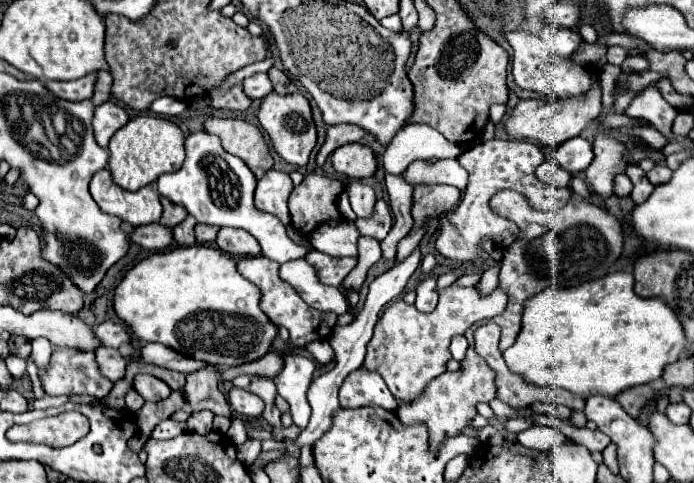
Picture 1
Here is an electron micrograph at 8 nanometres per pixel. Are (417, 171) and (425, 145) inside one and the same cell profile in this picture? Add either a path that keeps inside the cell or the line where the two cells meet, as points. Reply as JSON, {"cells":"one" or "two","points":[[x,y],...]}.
{"cells":"two","points":[[402,175],[403,172],[405,172],[405,169],[408,169],[408,166],[412,164],[413,161],[429,161],[458,157]]}

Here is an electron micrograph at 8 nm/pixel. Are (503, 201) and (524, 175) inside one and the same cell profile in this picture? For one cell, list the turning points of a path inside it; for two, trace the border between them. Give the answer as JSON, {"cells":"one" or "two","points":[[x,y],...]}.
{"cells":"two","points":[[511,220],[501,215],[501,213],[497,213],[491,207],[491,197],[501,191],[501,189],[507,188],[522,193],[528,202]]}

